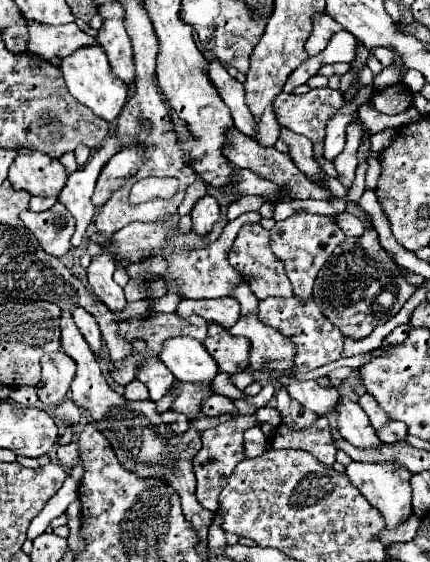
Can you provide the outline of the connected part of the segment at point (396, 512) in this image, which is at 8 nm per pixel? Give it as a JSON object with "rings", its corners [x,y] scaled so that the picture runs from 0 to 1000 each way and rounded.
{"rings":[[[816,822],[802,829],[802,843],[812,847],[812,854],[826,861],[826,868],[835,868],[835,875],[858,890],[858,897],[867,897],[877,907],[886,907],[900,936],[895,940],[919,940],[923,932],[942,929],[956,918],[956,840],[942,829],[914,826],[914,822],[895,822],[895,826],[877,826],[877,822]]]}

